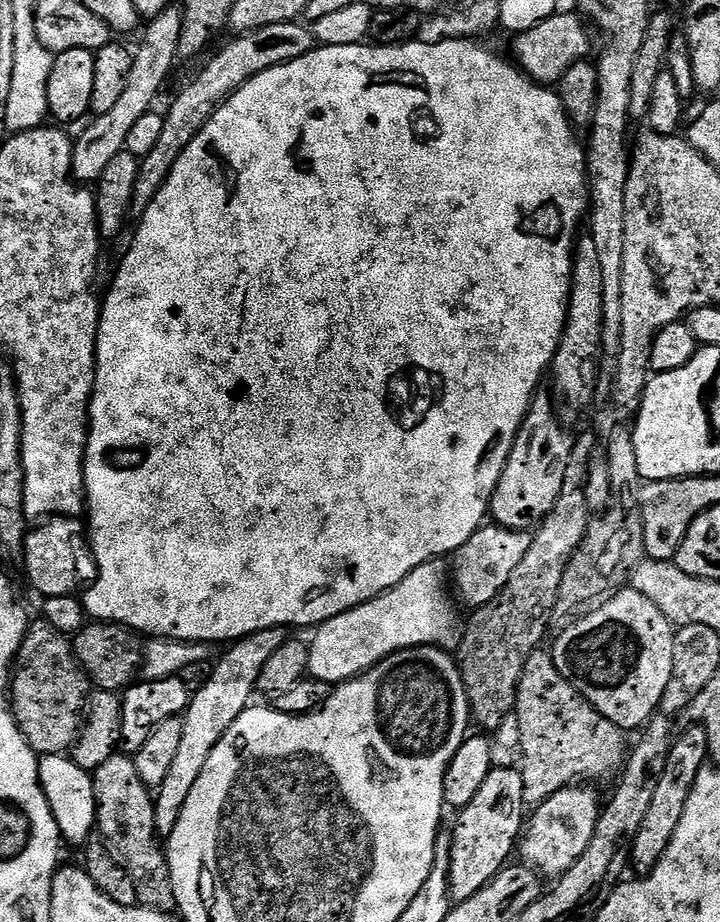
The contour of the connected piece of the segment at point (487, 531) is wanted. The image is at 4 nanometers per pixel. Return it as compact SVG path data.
M481 526L470 539L467 540L460 549L451 557L450 576L456 579L456 588L460 591L460 596L466 603L472 604L473 609L481 608L483 604L490 603L506 586L510 580L510 574L518 567L518 562L522 562L524 551L527 550L530 543L529 537L523 532L516 532L513 528L502 528L499 526Z

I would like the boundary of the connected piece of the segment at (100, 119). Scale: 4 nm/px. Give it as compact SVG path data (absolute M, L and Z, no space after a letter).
M173 6L167 8L161 16L153 18L153 20L147 25L148 29L144 32L144 41L141 42L140 49L135 49L132 57L132 69L128 75L128 85L126 86L126 90L122 90L122 98L118 98L118 103L115 104L114 110L110 110L101 116L96 116L95 119L93 119L93 124L90 125L85 132L82 133L80 137L78 135L75 137L74 147L72 150L71 175L75 177L77 181L99 181L100 175L104 173L106 166L110 166L112 159L115 158L119 152L125 151L131 127L134 126L134 122L138 122L138 118L145 116L153 105L155 105L152 103L155 102L156 95L160 92L160 87L167 82L168 75L172 72L172 63L177 63L178 57L176 51L178 50L178 41L182 34L183 21L184 18L181 9Z

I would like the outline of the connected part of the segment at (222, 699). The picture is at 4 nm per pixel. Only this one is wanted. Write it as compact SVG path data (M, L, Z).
M267 628L235 641L224 650L224 656L215 666L206 684L189 699L188 709L182 718L184 724L181 745L178 746L177 756L169 773L166 774L166 782L162 782L154 796L157 837L167 838L172 835L182 806L190 796L190 790L194 788L194 782L198 780L198 775L201 774L214 746L233 724L234 719L253 703L252 692L257 691L256 679L258 674L262 674L262 666L266 666L267 660L278 651L278 646L282 646L289 638L290 632L287 628Z

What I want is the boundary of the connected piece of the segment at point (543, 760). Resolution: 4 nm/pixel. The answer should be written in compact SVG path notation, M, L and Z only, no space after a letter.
M547 651L533 652L524 664L520 685L516 691L515 720L520 727L520 748L524 751L522 771L525 805L541 804L543 800L549 800L558 790L575 785L577 782L596 782L592 780L600 780L603 776L615 777L625 763L625 733L617 724L611 724L604 715L596 711L590 701L569 680L562 678Z

